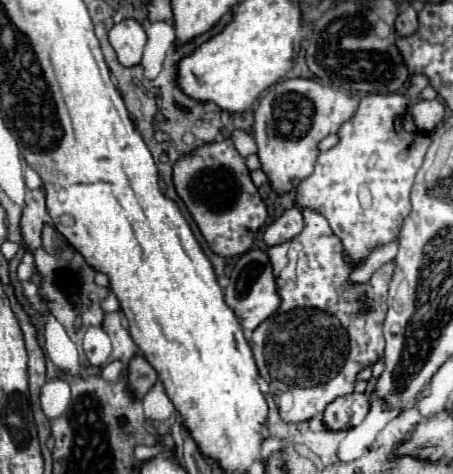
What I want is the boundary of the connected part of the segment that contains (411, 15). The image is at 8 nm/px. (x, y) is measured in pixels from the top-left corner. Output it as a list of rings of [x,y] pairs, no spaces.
[[[410,6],[410,8],[406,8],[406,10],[402,10],[400,14],[398,14],[398,18],[396,18],[396,32],[400,34],[400,36],[406,36],[406,34],[412,34],[414,30],[416,30],[416,26],[418,26],[418,20],[416,20],[416,10]]]

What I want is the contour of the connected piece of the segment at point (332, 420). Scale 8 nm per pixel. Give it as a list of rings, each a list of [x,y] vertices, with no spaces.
[[[352,392],[330,402],[330,406],[324,410],[324,422],[332,430],[354,428],[366,418],[368,410],[370,410],[370,398],[366,394]]]

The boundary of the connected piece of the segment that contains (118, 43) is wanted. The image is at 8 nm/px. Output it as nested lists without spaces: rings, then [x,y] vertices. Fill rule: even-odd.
[[[128,18],[128,20],[114,24],[108,38],[110,38],[110,44],[122,66],[132,68],[132,66],[140,64],[148,36],[138,20]]]

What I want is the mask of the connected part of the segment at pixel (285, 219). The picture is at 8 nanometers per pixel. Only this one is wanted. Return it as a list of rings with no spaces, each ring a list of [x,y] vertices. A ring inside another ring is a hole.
[[[290,208],[290,210],[284,210],[280,218],[276,218],[264,232],[264,242],[268,246],[274,246],[274,244],[282,244],[286,240],[292,240],[294,236],[298,236],[304,228],[304,218],[302,218],[302,212],[300,208]]]

